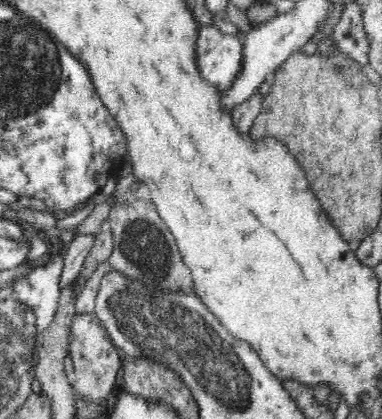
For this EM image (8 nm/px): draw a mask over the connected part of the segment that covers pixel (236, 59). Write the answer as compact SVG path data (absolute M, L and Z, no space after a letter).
M215 25L197 27L197 70L209 84L225 91L241 71L243 44L234 35L222 33Z

